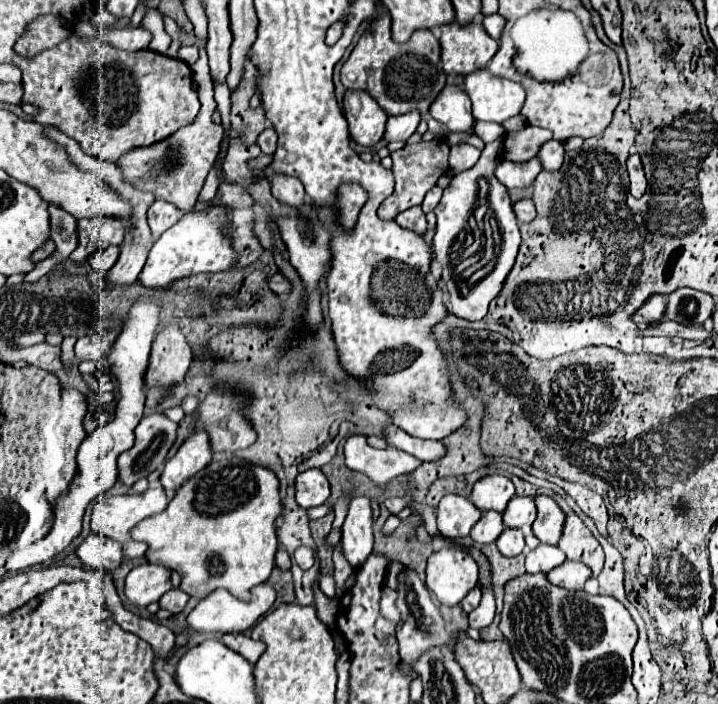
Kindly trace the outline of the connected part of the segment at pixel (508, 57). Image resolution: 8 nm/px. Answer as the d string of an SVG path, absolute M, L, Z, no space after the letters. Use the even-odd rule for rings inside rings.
M586 23L586 35L590 35L590 59L582 63L582 71L574 75L574 79L566 79L562 83L538 83L534 79L526 79L524 75L516 73L516 69L510 65L514 57L514 47L512 43L504 43L500 39L498 53L490 61L490 71L498 77L506 77L510 81L518 81L526 89L526 103L522 109L522 115L528 119L530 125L540 125L546 127L554 133L556 141L566 141L568 137L582 137L590 139L600 135L612 121L614 109L620 103L620 91L622 91L622 73L620 73L620 63L616 53L604 45L592 23Z

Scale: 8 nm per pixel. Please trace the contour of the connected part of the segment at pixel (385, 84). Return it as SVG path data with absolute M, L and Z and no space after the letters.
M382 15L362 33L350 57L342 65L342 85L370 93L388 115L420 111L426 115L446 85L446 73L440 65L440 43L430 29L420 29L408 43L394 43L390 15Z

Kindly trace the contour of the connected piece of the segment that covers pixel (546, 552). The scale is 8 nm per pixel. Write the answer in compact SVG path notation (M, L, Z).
M542 543L526 555L526 573L548 573L554 567L562 565L564 561L566 555L558 547Z

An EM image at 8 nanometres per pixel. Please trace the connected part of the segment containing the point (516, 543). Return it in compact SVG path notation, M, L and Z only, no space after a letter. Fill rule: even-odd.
M504 529L502 535L498 537L496 545L498 545L500 553L506 555L506 557L514 557L514 555L522 553L524 547L526 547L524 535L522 535L520 529Z

